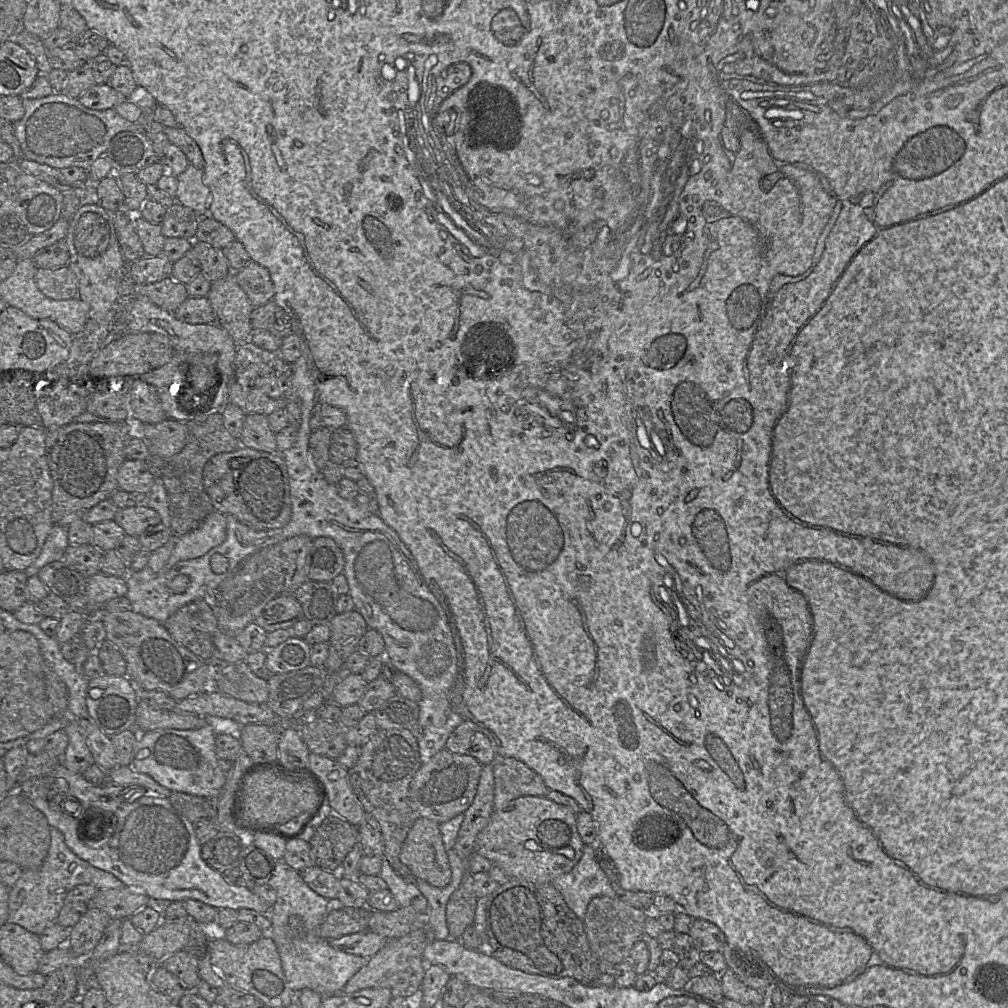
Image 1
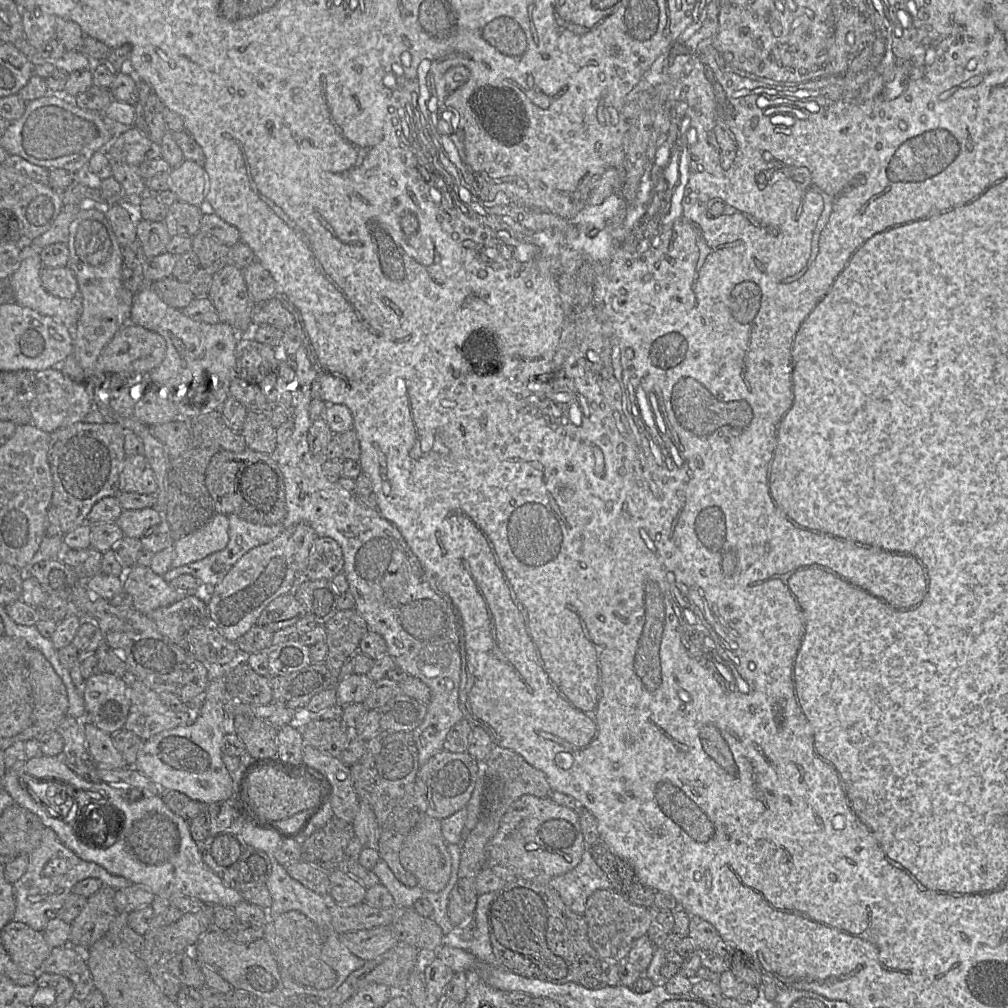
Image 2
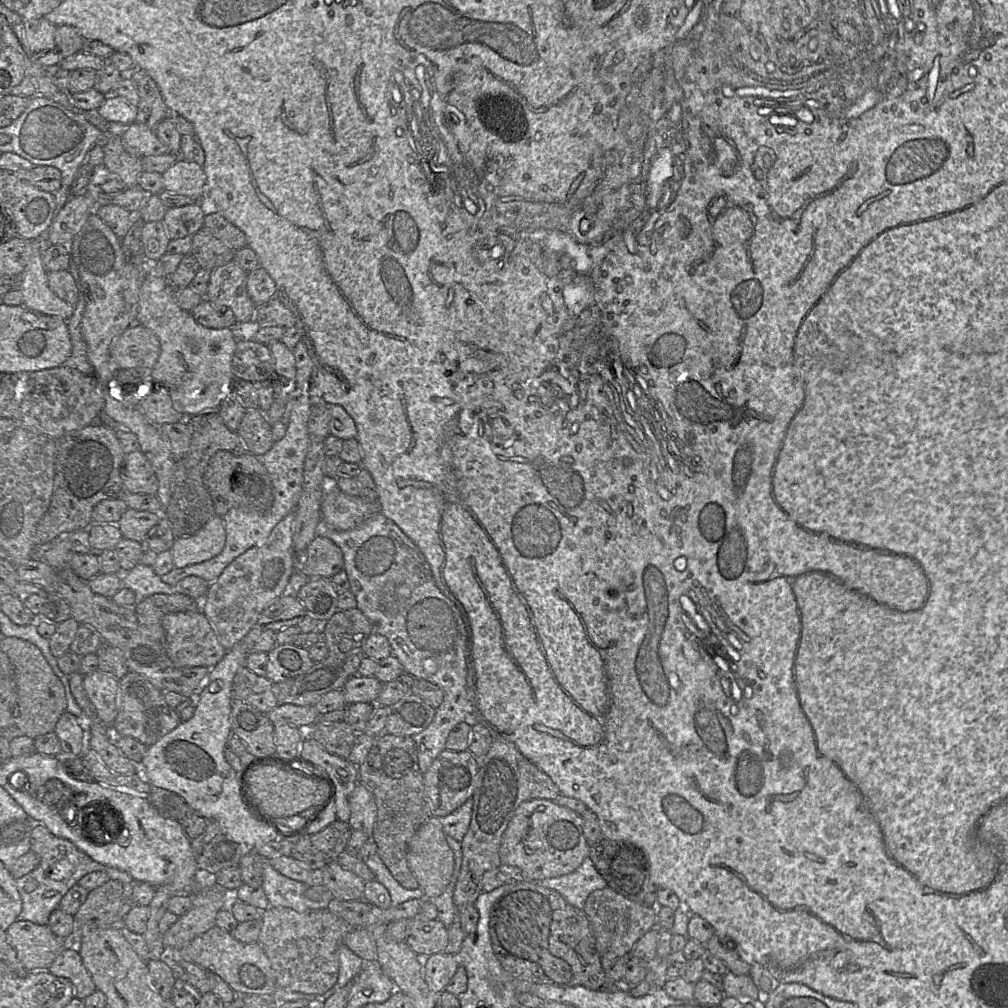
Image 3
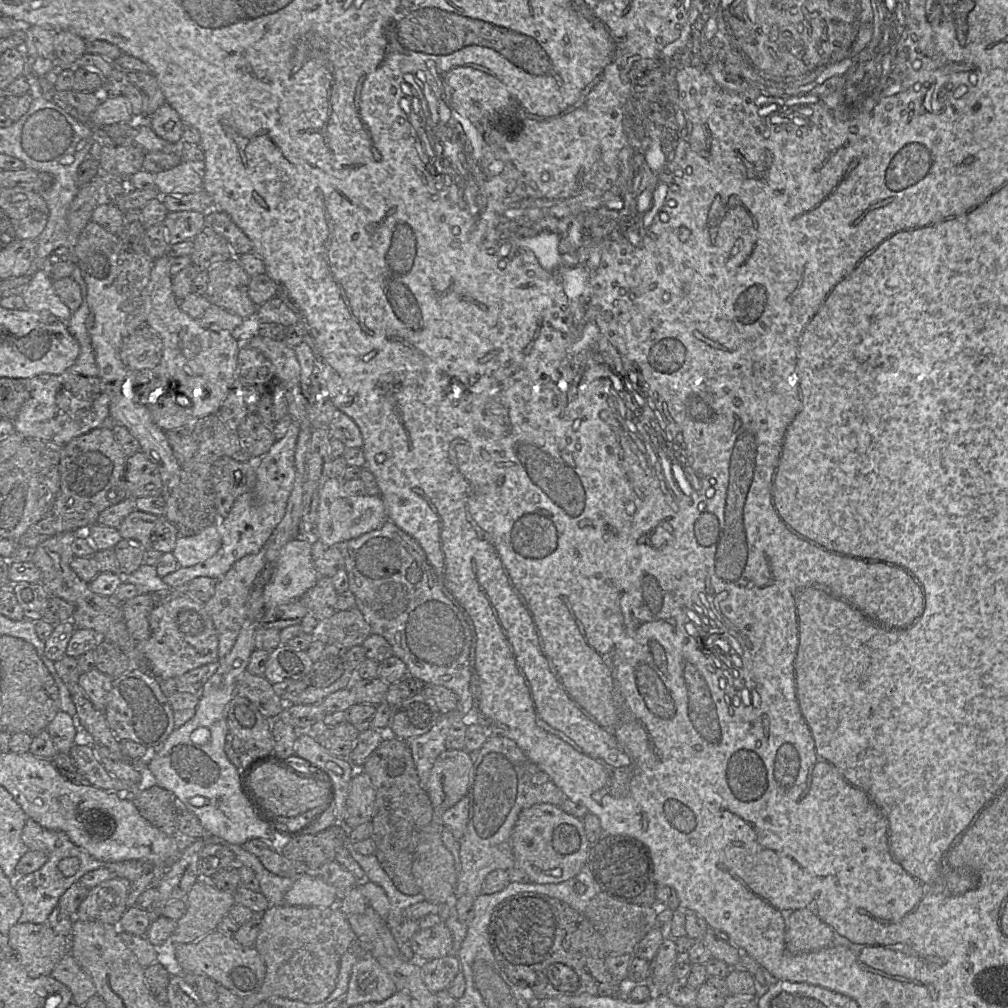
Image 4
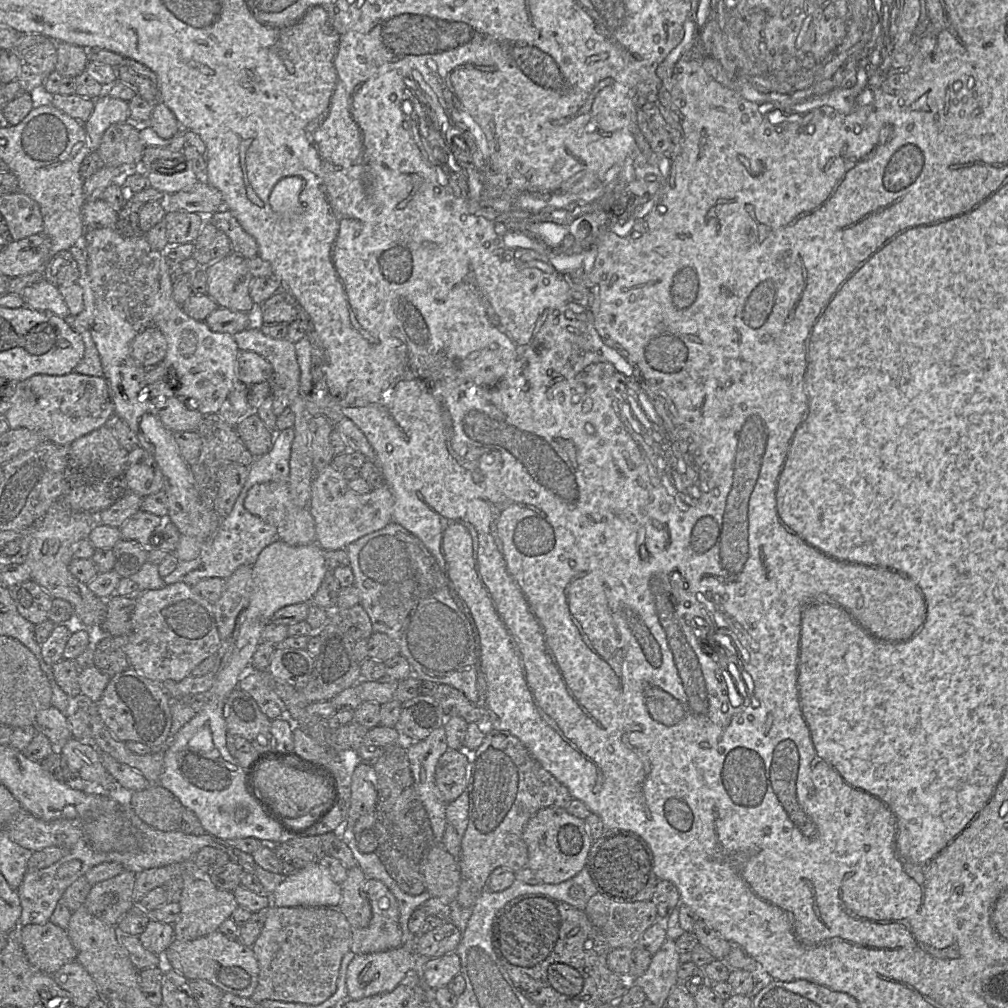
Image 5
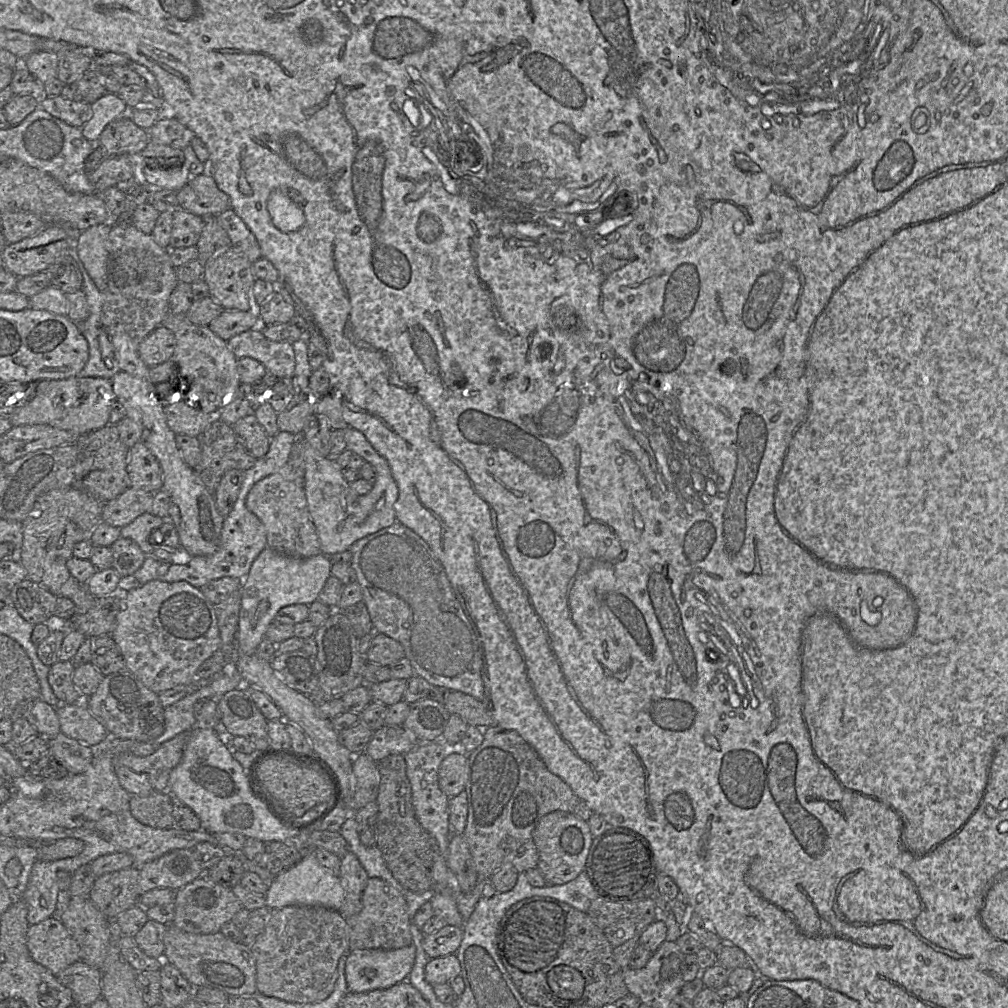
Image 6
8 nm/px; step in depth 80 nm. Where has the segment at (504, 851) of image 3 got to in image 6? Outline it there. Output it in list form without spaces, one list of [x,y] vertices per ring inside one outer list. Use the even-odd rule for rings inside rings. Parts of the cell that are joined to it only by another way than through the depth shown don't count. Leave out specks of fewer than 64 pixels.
[[[554,811],[539,820],[532,836],[538,850],[537,868],[548,885],[565,884],[585,870],[594,838],[587,821],[580,819],[572,812]]]

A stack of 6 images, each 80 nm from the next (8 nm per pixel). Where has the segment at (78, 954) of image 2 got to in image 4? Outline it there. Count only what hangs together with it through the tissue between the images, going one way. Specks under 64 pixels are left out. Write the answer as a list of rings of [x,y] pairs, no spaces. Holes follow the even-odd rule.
[[[69,953],[54,967],[50,975],[65,984],[72,993],[72,1002],[83,1006],[97,994],[91,977],[82,969]]]

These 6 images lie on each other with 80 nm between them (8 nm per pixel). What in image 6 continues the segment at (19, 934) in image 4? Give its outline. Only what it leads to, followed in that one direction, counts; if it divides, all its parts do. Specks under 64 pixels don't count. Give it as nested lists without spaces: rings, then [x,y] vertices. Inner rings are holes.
[[[50,917],[30,925],[27,947],[37,963],[57,975],[80,960],[80,947],[58,918]]]

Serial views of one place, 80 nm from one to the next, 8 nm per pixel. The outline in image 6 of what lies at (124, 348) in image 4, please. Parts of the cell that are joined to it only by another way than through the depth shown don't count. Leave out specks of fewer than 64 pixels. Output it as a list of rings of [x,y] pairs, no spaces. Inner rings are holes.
[[[160,325],[142,340],[138,351],[142,361],[148,367],[153,367],[170,360],[175,346],[173,332]]]

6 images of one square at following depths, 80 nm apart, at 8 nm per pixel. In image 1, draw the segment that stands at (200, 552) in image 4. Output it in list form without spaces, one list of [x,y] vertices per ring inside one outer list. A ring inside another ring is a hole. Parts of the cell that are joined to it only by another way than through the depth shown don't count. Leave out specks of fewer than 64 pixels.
[[[212,511],[197,529],[176,540],[171,556],[159,574],[165,574],[180,561],[205,555],[225,539],[226,517],[220,512]]]

